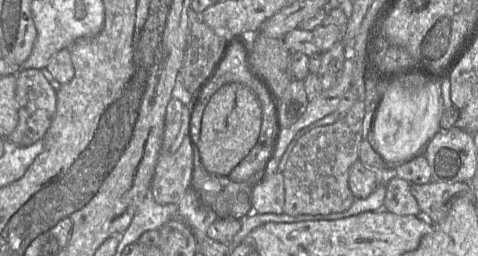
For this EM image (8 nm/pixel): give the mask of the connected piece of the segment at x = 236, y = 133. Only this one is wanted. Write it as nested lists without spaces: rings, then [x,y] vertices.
[[[240,83],[219,88],[205,107],[199,141],[201,161],[212,174],[227,176],[255,146],[262,124],[262,110],[255,93]]]

